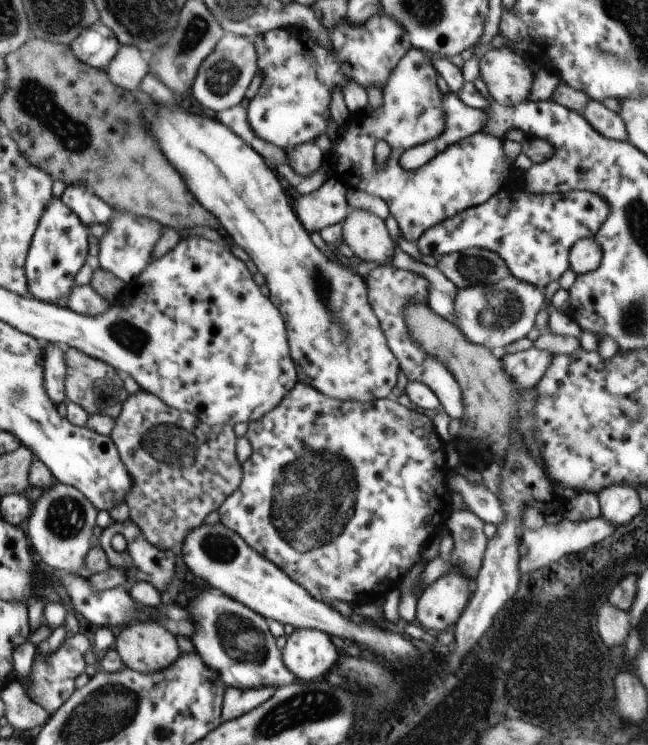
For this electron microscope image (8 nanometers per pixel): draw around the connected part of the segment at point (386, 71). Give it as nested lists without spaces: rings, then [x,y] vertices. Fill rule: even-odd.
[[[383,11],[372,15],[372,18],[368,18],[362,26],[348,24],[346,16],[340,18],[334,30],[327,30],[330,42],[332,42],[330,50],[324,46],[318,46],[312,32],[308,40],[299,40],[296,29],[296,27],[274,29],[252,39],[252,44],[258,54],[257,74],[262,75],[262,83],[257,94],[248,104],[246,110],[248,124],[258,138],[283,149],[315,141],[318,136],[322,136],[328,130],[328,122],[331,121],[330,103],[334,88],[344,90],[348,82],[352,80],[366,90],[370,86],[376,86],[382,90],[400,59],[412,47],[406,30],[396,20],[386,16]]]

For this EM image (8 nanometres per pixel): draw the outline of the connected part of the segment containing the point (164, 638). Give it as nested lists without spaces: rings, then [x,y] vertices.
[[[134,622],[123,627],[115,641],[125,666],[144,674],[172,666],[181,654],[176,637],[158,622]]]

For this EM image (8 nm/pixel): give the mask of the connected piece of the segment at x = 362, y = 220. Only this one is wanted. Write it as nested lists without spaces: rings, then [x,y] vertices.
[[[354,210],[344,219],[343,239],[353,250],[355,261],[378,262],[388,265],[394,258],[392,230],[385,220],[365,210]]]

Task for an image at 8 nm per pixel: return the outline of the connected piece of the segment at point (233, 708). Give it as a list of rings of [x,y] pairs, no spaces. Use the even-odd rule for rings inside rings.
[[[234,686],[226,687],[222,705],[222,720],[229,721],[231,718],[241,717],[266,700],[270,700],[274,692],[276,688],[272,686],[248,688],[248,690],[240,690]]]

